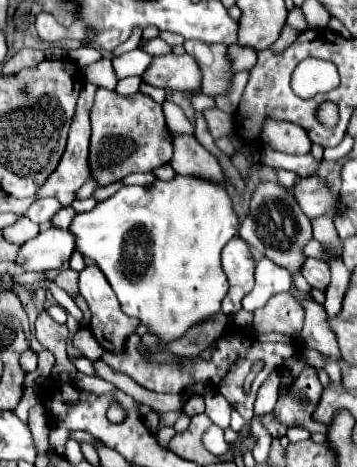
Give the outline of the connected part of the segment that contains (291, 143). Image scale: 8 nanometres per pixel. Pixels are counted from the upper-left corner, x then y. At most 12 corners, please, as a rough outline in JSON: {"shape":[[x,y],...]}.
{"shape":[[264,124],[262,142],[272,150],[308,154],[312,146],[298,124]]}

